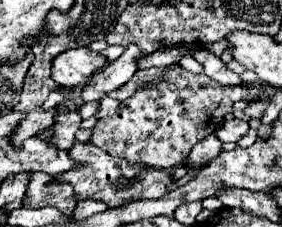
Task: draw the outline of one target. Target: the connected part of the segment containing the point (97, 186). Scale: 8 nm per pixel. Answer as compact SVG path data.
M74 142L70 156L78 160L78 166L72 168L72 172L66 172L64 176L56 176L54 180L64 180L68 184L74 184L74 192L78 200L94 198L108 204L108 208L130 204L132 200L148 200L148 198L160 198L166 194L166 188L174 184L172 176L166 170L156 168L140 168L140 164L130 166L126 160L106 156L102 148L96 148L94 144L86 142Z

